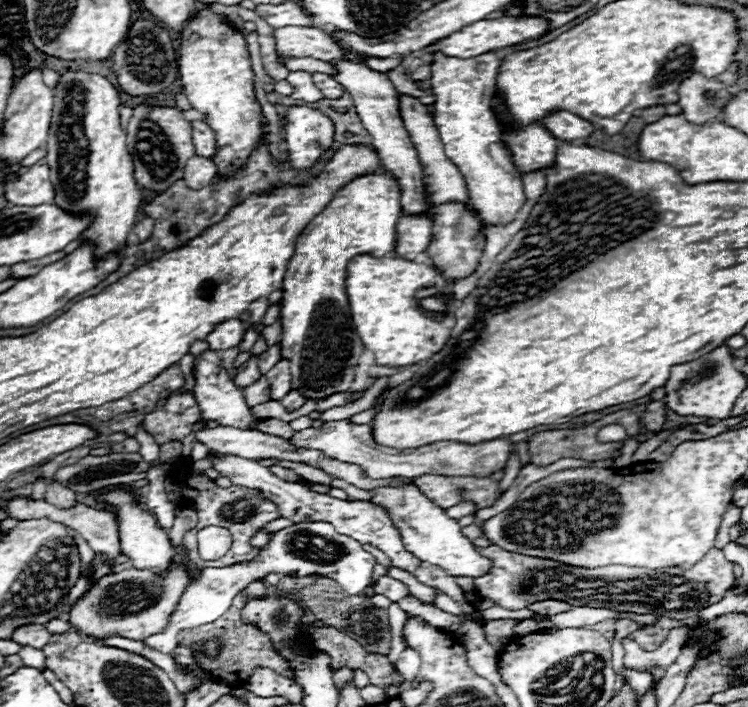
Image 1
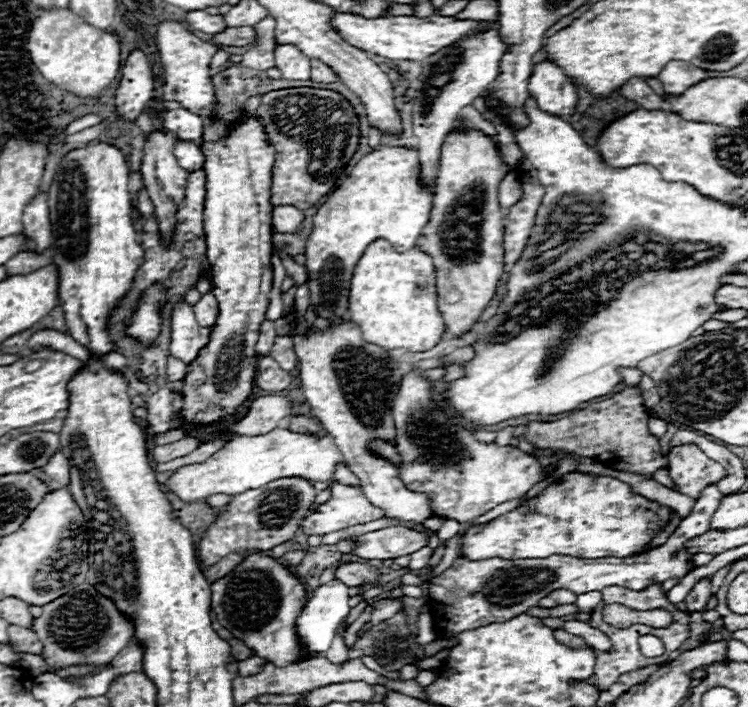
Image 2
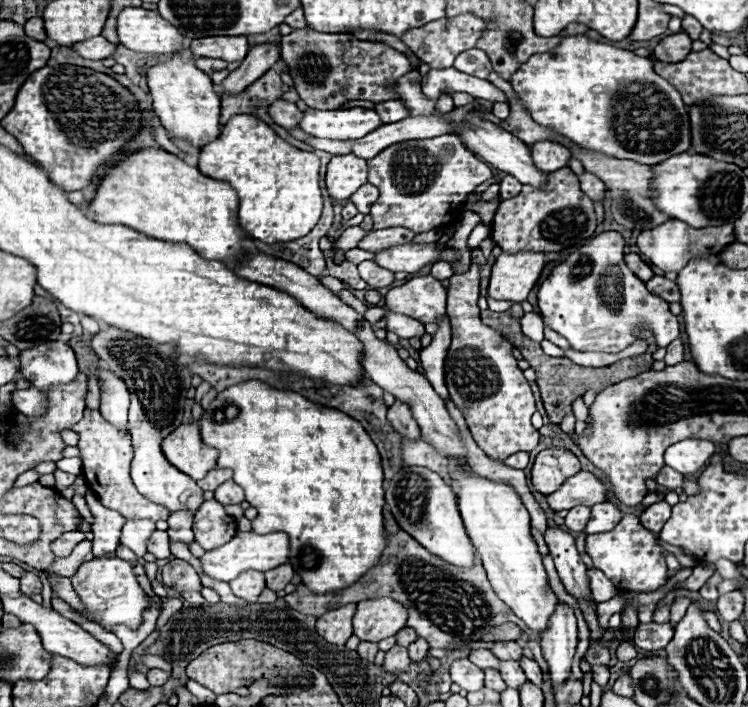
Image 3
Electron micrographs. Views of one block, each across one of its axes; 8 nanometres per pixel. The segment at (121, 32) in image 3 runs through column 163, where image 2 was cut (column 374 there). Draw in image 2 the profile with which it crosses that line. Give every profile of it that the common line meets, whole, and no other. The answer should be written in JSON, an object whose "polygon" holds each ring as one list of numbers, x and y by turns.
{"polygon":[[334,12,330,24,340,36,344,36,348,44,362,48,368,54,376,54,388,60,414,60,414,62,422,62,436,50,454,44,464,34,476,28,474,20,456,20,452,16,438,16,438,14,432,14,430,18,416,18,416,16,364,18,346,12]]}

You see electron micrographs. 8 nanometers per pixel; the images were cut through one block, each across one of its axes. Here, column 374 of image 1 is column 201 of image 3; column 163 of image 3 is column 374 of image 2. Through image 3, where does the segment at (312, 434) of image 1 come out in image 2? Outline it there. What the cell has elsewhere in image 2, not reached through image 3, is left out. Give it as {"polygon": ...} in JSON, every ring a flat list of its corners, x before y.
{"polygon":[[378,440,378,442,372,442,372,444,370,444,370,448,372,448,374,452,378,452,380,456,384,456,384,458,392,460,394,464,400,464,400,456,398,456,398,452,396,452,396,448,394,448,394,446,390,446,390,444,386,444,386,442]]}

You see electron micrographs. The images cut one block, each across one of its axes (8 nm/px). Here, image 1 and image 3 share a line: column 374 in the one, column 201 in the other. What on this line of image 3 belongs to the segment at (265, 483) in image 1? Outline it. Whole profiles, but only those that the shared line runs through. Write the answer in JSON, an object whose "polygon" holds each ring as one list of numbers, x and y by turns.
{"polygon":[[206,500,194,514,194,536,204,550,214,550,226,544,236,534,236,518,226,514,224,506,216,500]]}

